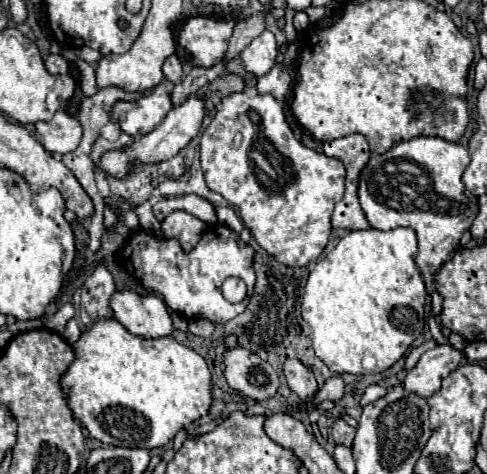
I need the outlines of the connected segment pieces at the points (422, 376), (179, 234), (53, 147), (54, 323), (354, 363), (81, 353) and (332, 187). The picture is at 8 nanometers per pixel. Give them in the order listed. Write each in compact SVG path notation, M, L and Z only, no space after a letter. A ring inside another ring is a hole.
M439 345L421 355L417 365L405 377L405 389L423 399L429 399L433 393L441 389L441 381L459 365L463 353L449 347Z
M173 211L161 223L159 235L165 239L177 239L181 249L185 253L189 253L197 245L203 231L205 231L205 223L201 219L185 213L185 211Z
M57 111L51 121L37 123L35 127L41 135L43 147L53 155L65 155L69 151L75 151L81 141L79 121L65 111Z
M65 303L65 305L61 305L53 315L45 315L45 319L43 319L43 327L61 335L61 333L65 331L67 321L69 321L73 315L75 315L73 305L71 305L71 303Z
M395 227L391 231L367 229L349 231L337 247L315 263L309 273L303 295L303 319L313 329L315 355L333 373L371 375L389 369L397 363L411 343L419 337L425 323L425 281L415 265L417 239L409 227Z
M103 319L95 321L87 331L83 331L73 349L75 361L67 369L61 385L69 395L73 415L87 427L91 437L107 445L161 449L173 441L177 431L187 429L191 423L209 413L213 401L211 371L199 353L173 337L141 339L131 335L117 319Z
M233 93L225 97L221 101L221 109L217 111L215 119L201 135L201 167L203 167L209 189L221 193L229 201L229 205L233 205L239 211L245 227L251 231L259 247L265 249L269 255L273 255L277 261L289 267L297 267L297 265L307 265L309 261L315 261L323 253L329 241L329 235L331 235L333 207L335 203L343 199L343 193L345 193L345 165L335 157L327 157L323 153L317 153L315 149L301 145L295 139L293 131L289 129L283 107L277 103L275 97L271 95L249 97L247 93ZM255 137L269 139L271 145L275 145L275 149L283 153L283 157L291 159L291 165L295 169L293 183L287 185L279 193L263 193L263 187L255 181L255 173L251 173L249 151L251 151Z

